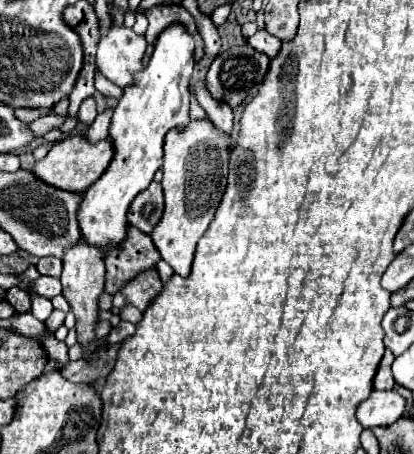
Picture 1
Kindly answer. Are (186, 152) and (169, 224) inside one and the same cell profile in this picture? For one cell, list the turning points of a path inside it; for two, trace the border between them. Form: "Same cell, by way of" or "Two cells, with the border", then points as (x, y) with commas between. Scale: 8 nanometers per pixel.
Same cell, by way of (180, 168)

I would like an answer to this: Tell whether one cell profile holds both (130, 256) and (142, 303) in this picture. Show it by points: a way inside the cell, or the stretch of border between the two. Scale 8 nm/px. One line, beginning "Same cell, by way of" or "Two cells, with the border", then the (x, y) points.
Two cells, with the border (121, 292), (124, 284), (136, 279), (137, 275), (142, 274), (146, 270), (156, 269)

